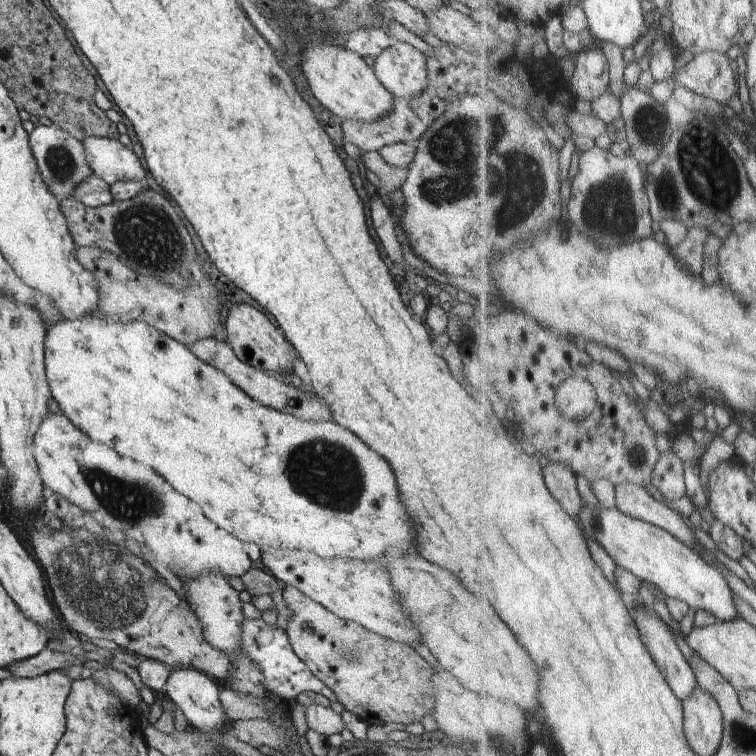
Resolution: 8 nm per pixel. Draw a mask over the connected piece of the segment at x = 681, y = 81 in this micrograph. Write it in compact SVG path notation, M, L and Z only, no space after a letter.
M723 52L697 54L691 62L676 70L672 78L677 85L723 103L730 102L740 94L738 74L732 66L732 58Z

